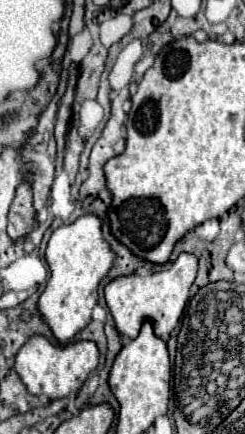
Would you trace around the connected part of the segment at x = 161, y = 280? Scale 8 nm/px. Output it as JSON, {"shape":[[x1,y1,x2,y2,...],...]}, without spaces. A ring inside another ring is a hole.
{"shape":[[181,253,171,267,163,271,155,271,149,275,125,275,117,277,111,283,105,285,105,301,109,305,109,311,115,319,117,331,125,337,135,339,143,321,151,321,155,327,155,335,161,339,169,339,171,331,175,329,179,317,183,315,183,309,189,299,191,285,197,277,197,257,193,253]]}

